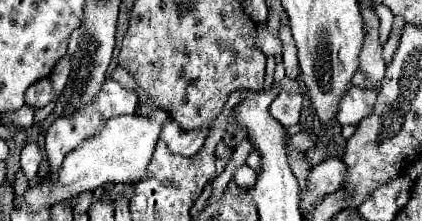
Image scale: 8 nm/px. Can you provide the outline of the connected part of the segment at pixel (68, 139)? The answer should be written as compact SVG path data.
M108 78L98 96L84 108L72 112L70 116L60 116L54 120L54 124L50 126L48 134L46 134L46 154L50 160L50 172L56 172L58 166L62 166L62 158L66 152L74 150L74 146L78 146L78 142L82 142L82 138L94 134L94 130L98 130L98 126L102 126L102 120L112 118L112 116L120 116L120 114L134 114L138 106L138 96L134 90L126 90L122 88L116 80Z

